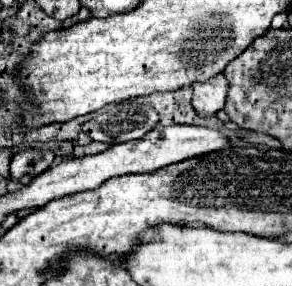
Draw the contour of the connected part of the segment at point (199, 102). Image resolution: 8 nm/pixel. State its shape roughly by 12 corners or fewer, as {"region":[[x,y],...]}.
{"region":[[220,73],[192,85],[192,107],[200,117],[224,109],[228,81]]}

